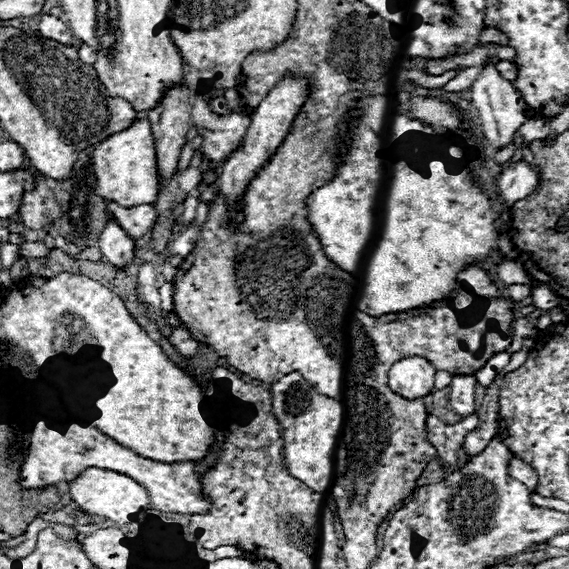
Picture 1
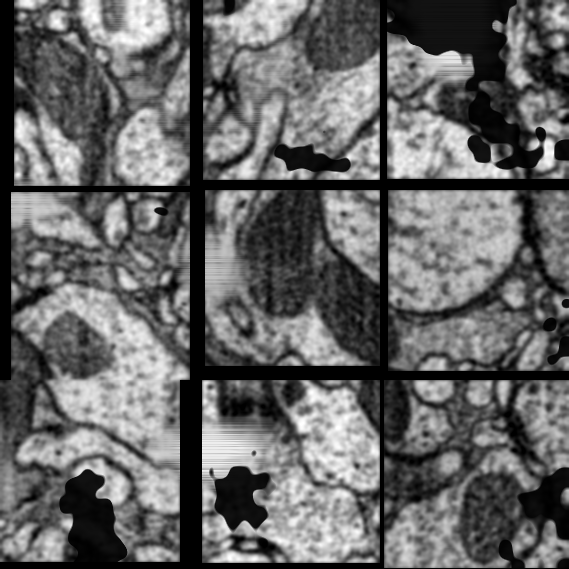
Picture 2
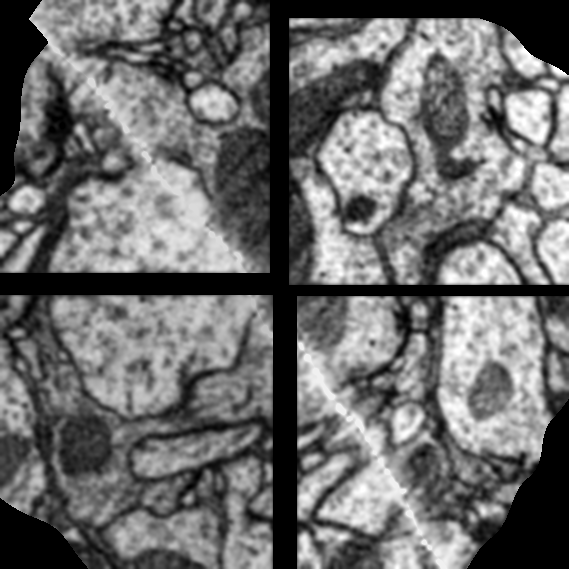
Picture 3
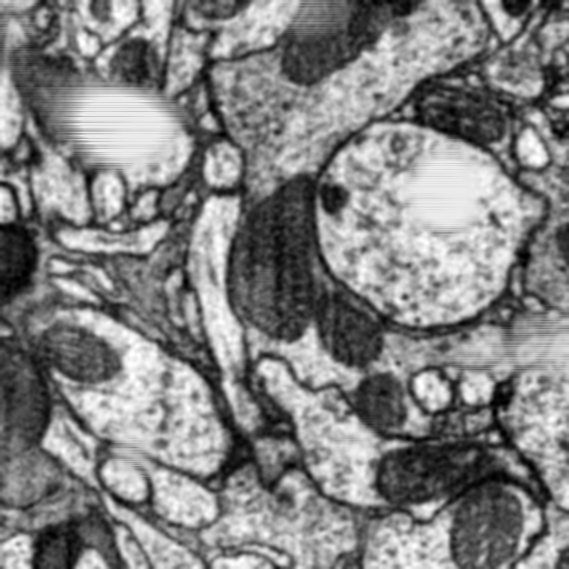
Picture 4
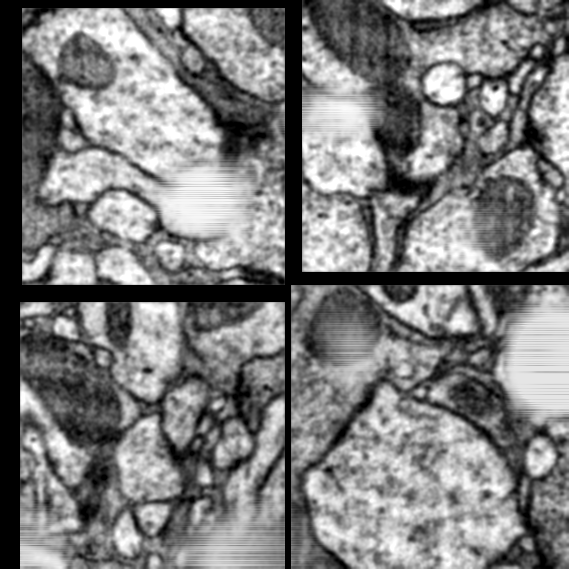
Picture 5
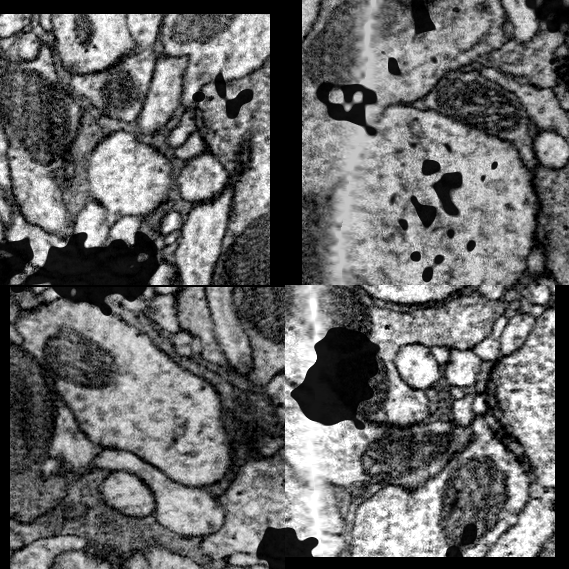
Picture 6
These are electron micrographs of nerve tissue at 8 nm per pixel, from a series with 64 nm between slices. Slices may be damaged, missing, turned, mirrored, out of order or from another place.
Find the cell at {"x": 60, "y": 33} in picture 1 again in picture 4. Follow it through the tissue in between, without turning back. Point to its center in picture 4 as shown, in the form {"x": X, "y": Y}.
{"x": 43, "y": 17}

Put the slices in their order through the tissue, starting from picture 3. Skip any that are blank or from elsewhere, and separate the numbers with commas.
3, 1, 5, 2, 6, 4

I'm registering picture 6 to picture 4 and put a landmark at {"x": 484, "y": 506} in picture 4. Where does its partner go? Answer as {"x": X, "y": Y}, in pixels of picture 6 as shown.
{"x": 470, "y": 485}

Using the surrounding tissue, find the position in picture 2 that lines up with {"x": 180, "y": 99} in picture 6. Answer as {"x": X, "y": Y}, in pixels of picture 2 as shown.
{"x": 209, "y": 67}

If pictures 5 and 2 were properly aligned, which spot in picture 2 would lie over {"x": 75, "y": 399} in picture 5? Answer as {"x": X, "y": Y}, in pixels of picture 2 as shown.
{"x": 69, "y": 93}

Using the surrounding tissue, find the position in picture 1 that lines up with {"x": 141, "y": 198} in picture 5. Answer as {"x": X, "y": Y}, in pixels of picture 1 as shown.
{"x": 134, "y": 476}

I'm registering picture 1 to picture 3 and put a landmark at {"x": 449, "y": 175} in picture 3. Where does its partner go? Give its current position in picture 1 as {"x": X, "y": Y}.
{"x": 252, "y": 484}

